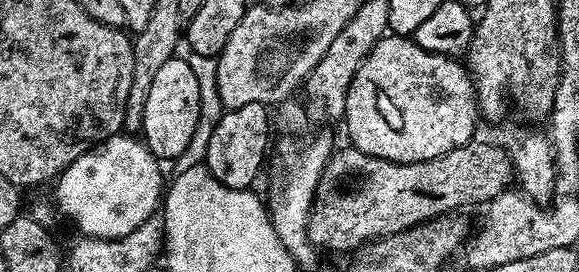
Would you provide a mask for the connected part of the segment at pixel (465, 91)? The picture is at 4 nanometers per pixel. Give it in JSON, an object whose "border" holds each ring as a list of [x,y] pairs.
{"border":[[[386,34],[377,41],[374,48],[371,48],[371,52],[363,60],[363,64],[359,68],[359,72],[353,77],[351,88],[347,92],[347,104],[345,105],[345,116],[343,119],[345,130],[349,133],[350,140],[353,141],[350,142],[352,149],[359,152],[367,152],[367,156],[379,156],[383,160],[391,160],[392,162],[422,162],[423,160],[438,158],[455,148],[465,146],[469,142],[474,141],[475,134],[473,134],[473,129],[476,128],[477,122],[479,123],[477,89],[473,86],[473,79],[468,69],[456,58],[448,58],[442,54],[427,52],[420,48],[412,37],[394,34]]]}

